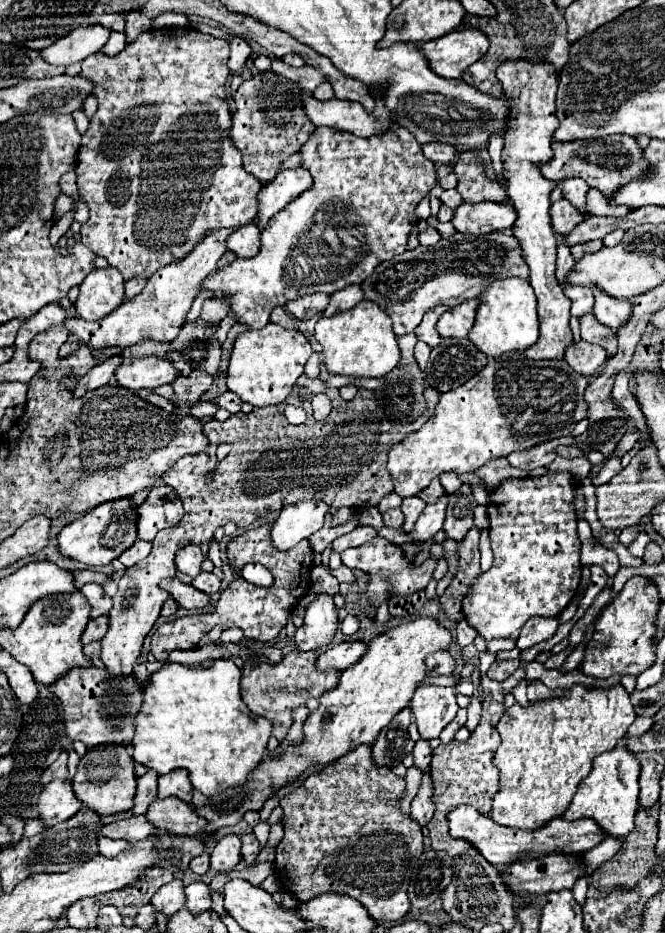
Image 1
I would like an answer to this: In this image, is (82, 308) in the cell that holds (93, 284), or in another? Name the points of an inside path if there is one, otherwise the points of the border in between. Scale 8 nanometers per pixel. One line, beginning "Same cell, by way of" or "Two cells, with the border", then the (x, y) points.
Same cell, by way of (84, 295)

